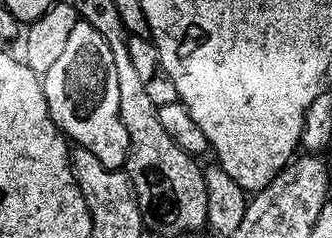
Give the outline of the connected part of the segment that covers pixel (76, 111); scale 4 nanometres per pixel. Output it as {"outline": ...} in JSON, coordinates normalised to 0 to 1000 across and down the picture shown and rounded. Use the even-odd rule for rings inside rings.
{"outline":[[[238,80],[229,113],[217,113],[217,147],[193,197],[181,248],[145,282],[145,298],[123,328],[133,416],[145,433],[151,492],[187,546],[190,563],[232,622],[277,634],[301,685],[328,710],[367,710],[386,651],[386,550],[373,550],[373,517],[355,496],[361,483],[361,395],[349,370],[349,265],[313,147],[289,130],[265,92]]]}

